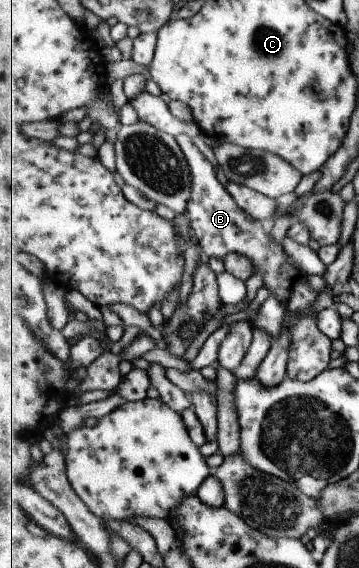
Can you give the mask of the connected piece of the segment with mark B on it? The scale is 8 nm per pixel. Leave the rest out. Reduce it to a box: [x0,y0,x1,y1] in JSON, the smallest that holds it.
[176,134,333,382]

